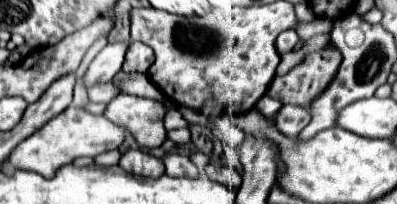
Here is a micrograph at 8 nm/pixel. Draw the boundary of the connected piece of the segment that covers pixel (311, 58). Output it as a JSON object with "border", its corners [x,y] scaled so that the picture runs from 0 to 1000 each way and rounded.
{"border":[[[849,235],[804,245],[768,275],[768,294],[728,343],[718,373],[703,373],[678,422],[678,471],[698,480],[713,510],[778,520],[844,382],[859,314],[859,265]]]}

